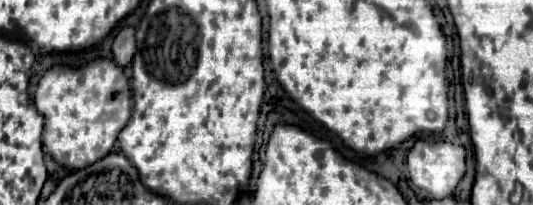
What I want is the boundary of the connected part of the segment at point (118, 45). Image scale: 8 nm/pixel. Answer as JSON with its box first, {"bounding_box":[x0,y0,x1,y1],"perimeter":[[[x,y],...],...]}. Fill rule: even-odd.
{"bounding_box":[112,27,136,67],"perimeter":[[[122,27],[112,43],[112,53],[118,65],[126,67],[136,51],[136,39],[134,39],[134,27]]]}

